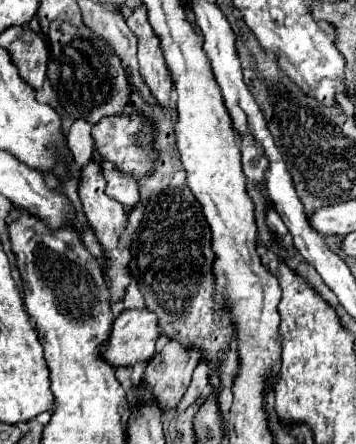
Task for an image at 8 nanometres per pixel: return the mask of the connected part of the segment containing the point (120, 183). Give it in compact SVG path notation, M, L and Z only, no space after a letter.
M101 162L101 172L107 180L105 194L123 206L135 206L139 200L139 190L137 190L137 178L133 174L127 174L113 164Z

